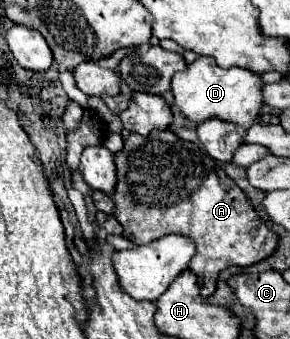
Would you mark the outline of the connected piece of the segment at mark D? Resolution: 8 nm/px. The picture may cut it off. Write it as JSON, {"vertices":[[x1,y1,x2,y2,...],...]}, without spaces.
{"vertices":[[198,57,184,73,176,73,172,79,172,93,176,99,176,107,182,115,194,123,202,123,206,119,218,117,222,121,230,121,242,127,252,127,258,121,262,101,262,79,260,75,240,69,240,67,218,67,208,57]]}

